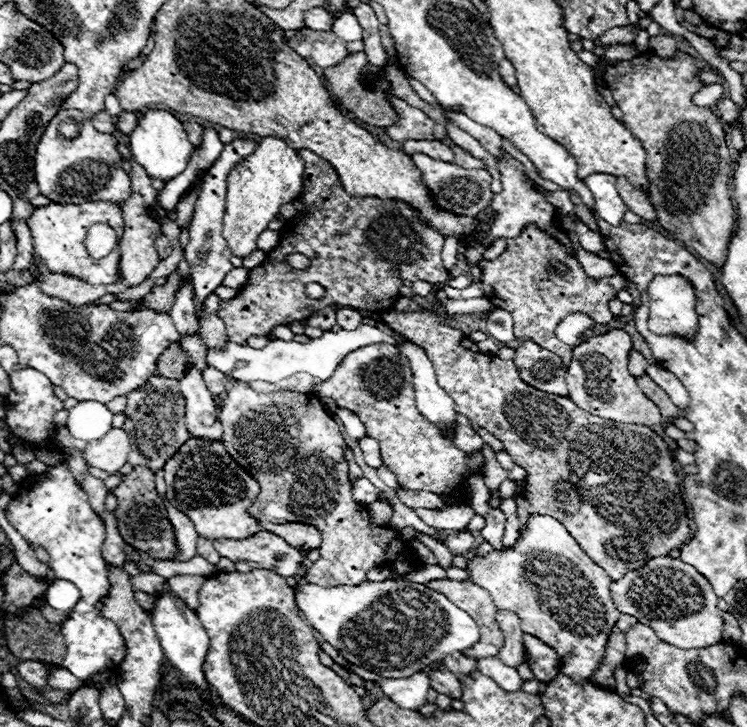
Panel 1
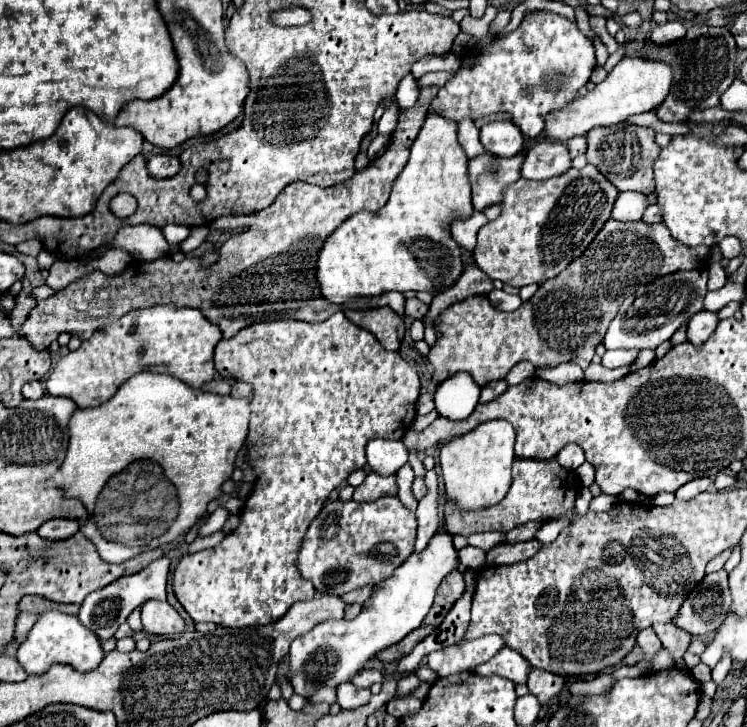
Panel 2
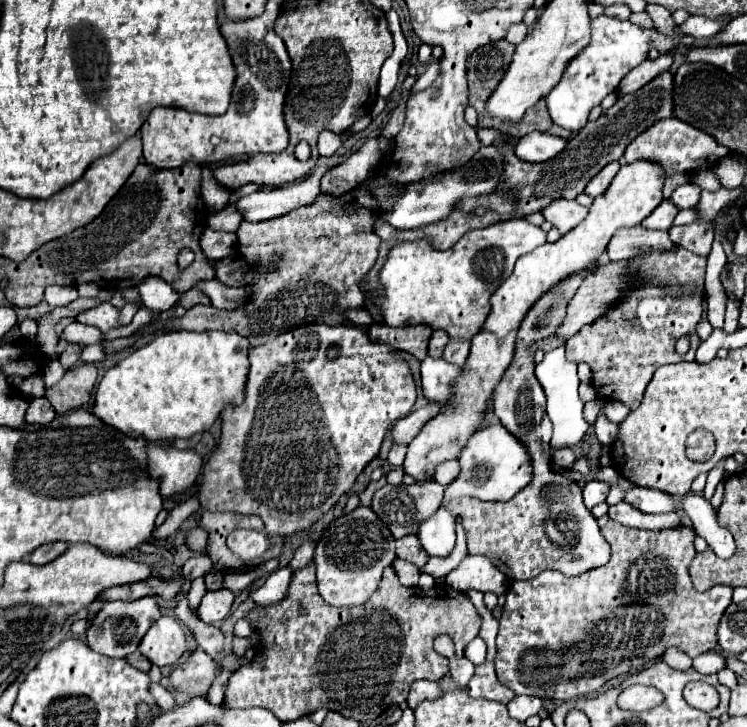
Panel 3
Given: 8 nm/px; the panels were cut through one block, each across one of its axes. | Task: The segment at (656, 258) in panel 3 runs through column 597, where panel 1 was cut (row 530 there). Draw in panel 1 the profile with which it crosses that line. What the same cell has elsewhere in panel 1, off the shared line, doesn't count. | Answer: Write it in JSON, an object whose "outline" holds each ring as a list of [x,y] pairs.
{"outline":[[[208,366],[202,376],[210,390],[228,392],[226,404],[218,414],[224,430],[222,440],[226,444],[226,450],[238,460],[238,464],[248,468],[248,472],[252,472],[252,476],[260,482],[260,494],[252,504],[250,514],[260,522],[302,522],[316,526],[322,532],[320,560],[314,562],[314,566],[308,570],[308,582],[318,586],[358,586],[366,580],[366,572],[370,568],[390,566],[402,550],[408,550],[406,542],[392,528],[372,526],[366,508],[354,502],[348,480],[348,460],[344,458],[346,442],[342,428],[332,416],[328,416],[318,396],[290,390],[256,392],[242,380],[228,380],[212,366]]]}

